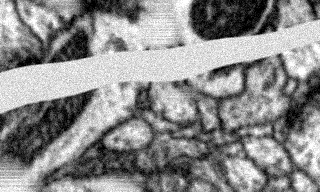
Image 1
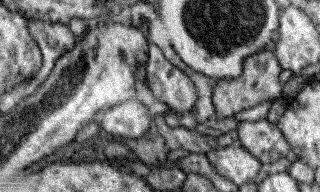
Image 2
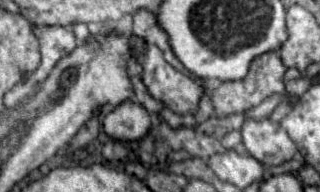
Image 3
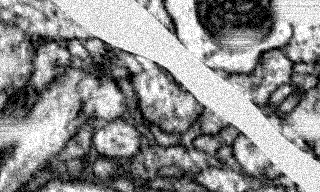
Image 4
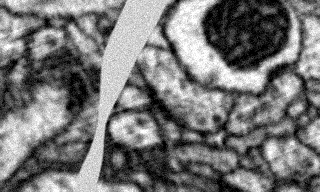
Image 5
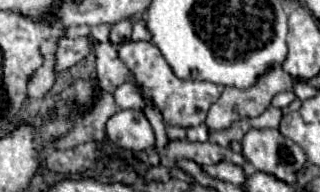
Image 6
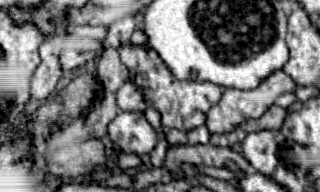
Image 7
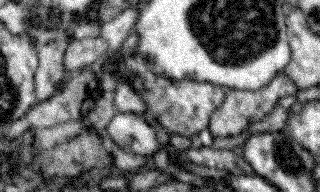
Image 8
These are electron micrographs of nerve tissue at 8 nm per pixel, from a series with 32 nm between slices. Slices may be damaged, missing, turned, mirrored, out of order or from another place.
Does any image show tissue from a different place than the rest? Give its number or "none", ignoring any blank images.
none

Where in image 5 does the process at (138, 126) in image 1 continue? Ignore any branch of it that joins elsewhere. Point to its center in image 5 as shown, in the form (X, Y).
(135, 129)

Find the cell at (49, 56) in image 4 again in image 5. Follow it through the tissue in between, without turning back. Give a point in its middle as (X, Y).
(44, 43)

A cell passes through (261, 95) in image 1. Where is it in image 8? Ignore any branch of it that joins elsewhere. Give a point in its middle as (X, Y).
(239, 109)

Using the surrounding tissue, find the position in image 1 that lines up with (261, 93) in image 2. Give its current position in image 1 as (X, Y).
(266, 111)

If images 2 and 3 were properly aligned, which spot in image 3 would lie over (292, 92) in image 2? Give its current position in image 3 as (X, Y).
(295, 90)

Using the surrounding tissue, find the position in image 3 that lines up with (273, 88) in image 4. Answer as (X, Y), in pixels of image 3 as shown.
(267, 97)

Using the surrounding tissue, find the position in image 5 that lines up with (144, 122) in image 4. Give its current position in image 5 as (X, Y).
(166, 113)

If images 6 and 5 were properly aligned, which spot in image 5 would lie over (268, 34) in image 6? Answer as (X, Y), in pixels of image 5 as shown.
(281, 41)

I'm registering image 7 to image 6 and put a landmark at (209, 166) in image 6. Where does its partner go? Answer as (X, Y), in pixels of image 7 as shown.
(209, 166)

